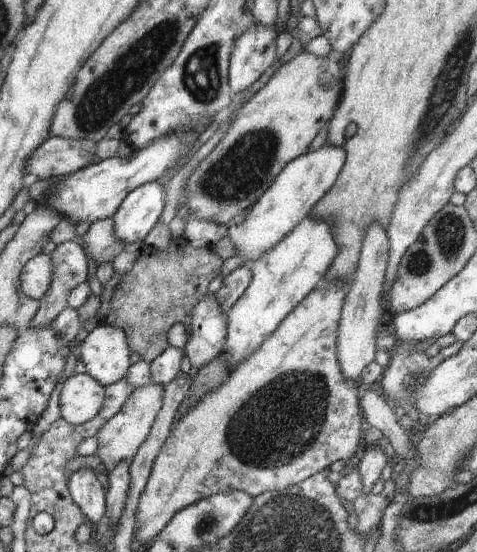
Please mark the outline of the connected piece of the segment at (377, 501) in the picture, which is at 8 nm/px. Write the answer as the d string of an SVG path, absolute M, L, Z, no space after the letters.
M390 478L385 482L380 494L362 495L353 502L353 524L357 533L366 536L374 527L380 526L385 509L393 499L394 491L395 482Z

